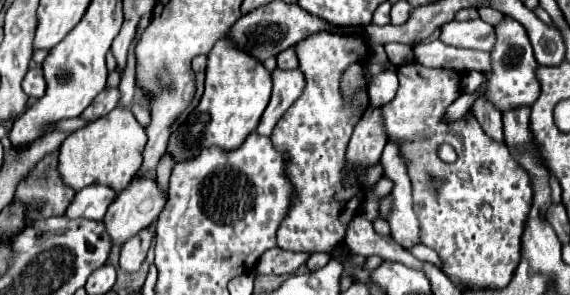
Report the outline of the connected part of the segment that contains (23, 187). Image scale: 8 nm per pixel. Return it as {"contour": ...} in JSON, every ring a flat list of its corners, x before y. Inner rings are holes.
{"contour":[[52,152,38,162,38,166,18,184,16,198,24,200,28,208,28,220,50,218,64,214,66,206,74,198,74,190,64,186,58,172,58,152]]}

